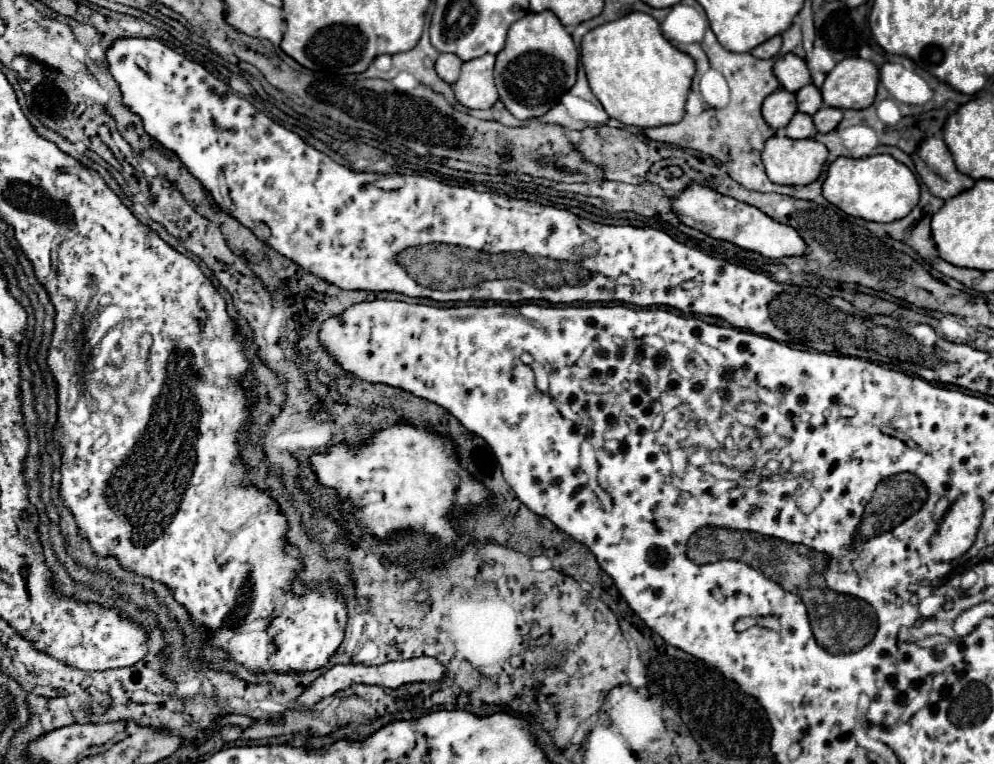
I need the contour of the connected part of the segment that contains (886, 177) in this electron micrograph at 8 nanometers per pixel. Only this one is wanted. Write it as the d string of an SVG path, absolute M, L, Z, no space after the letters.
M878 154L868 158L838 158L830 164L824 186L824 198L846 212L848 216L872 220L872 222L894 222L918 204L920 188L916 176L902 162L894 160L890 154Z

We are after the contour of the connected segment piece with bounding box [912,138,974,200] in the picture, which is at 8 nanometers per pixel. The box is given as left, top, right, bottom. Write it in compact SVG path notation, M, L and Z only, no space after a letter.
M942 138L924 140L912 154L912 160L922 182L934 196L942 200L948 200L974 186L974 180L970 176L964 176L956 170L952 154Z

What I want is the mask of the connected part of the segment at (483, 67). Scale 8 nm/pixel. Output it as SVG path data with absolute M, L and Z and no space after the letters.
M480 56L462 64L458 82L452 84L456 100L466 108L490 108L498 100L494 86L494 60L496 56Z

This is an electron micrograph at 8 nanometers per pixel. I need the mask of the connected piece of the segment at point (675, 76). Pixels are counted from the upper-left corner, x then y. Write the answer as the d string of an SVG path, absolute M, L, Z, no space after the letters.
M630 12L614 22L602 24L590 30L582 38L582 66L592 88L592 94L600 100L606 114L622 124L632 124L640 128L648 126L664 126L664 124L678 124L682 120L686 96L690 92L692 76L694 76L694 60L674 48L660 32L658 22L644 14L644 12Z

